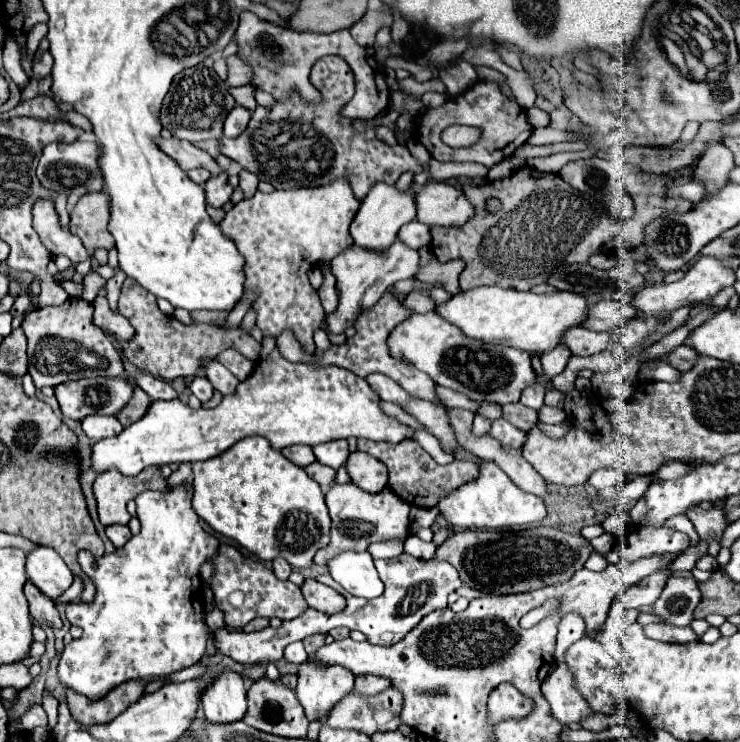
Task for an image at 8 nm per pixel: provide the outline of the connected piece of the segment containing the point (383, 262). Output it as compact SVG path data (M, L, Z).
M396 240L382 256L378 256L376 252L368 252L360 246L352 246L352 248L346 248L346 252L342 252L340 256L336 256L330 264L332 264L332 274L336 278L338 306L334 312L326 316L326 332L344 334L348 326L354 326L358 314L364 312L366 308L372 308L394 282L408 280L418 274L420 256L416 250Z

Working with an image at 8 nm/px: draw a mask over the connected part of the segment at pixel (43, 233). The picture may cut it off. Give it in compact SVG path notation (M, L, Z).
M50 200L36 202L32 216L34 216L34 228L40 234L42 244L50 250L52 256L64 254L72 260L72 264L78 264L78 262L90 258L90 252L82 246L80 238L76 238L68 230L60 228L58 214Z

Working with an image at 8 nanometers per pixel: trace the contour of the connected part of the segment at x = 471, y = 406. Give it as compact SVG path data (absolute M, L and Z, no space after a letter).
M436 386L434 390L436 390L436 398L448 408L464 408L464 410L472 410L472 412L476 412L476 408L478 408L478 402L464 398L460 392L454 392L454 390L444 388L444 386Z

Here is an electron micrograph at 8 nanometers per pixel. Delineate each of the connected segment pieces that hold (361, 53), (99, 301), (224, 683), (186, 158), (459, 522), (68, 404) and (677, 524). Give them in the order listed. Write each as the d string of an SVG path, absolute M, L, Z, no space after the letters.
M244 10L240 14L240 24L238 24L238 30L234 34L234 40L238 44L236 56L240 56L240 60L244 60L252 68L250 86L254 86L256 90L264 90L264 92L272 94L278 102L286 102L296 92L296 94L300 94L300 98L306 104L318 104L320 102L320 94L308 82L310 68L320 56L336 54L336 56L346 58L346 62L354 70L354 76L358 76L358 92L342 108L340 114L344 118L376 118L388 106L390 90L388 90L388 86L384 82L384 70L376 64L372 52L368 48L362 48L350 36L348 30L336 30L332 34L292 32L292 30L284 30L284 28L280 28L276 24L270 24L266 20L260 20L256 14Z
M96 296L94 304L94 322L114 340L130 340L134 336L134 328L130 326L130 322L118 314L118 312L110 312L108 302L104 296Z
M218 666L216 680L202 692L202 708L210 722L242 720L246 712L246 688L242 676L228 666Z
M156 138L156 144L158 144L170 158L174 158L184 172L186 172L186 170L192 170L192 168L206 168L212 176L218 176L218 174L222 172L222 168L218 166L218 162L216 162L208 152L196 148L196 146L190 144L188 140L178 140L178 138L164 140L164 138Z
M488 460L478 462L478 476L476 480L470 480L462 484L460 488L446 492L440 496L436 508L444 516L444 520L450 526L462 528L462 530L494 530L494 528L510 528L510 526L522 526L522 524L534 524L540 522L546 516L546 506L542 498L534 494L524 494L502 470L498 464L492 464Z
M84 378L62 382L54 388L62 414L74 420L82 420L88 414L118 414L130 400L132 390L132 384L124 378Z
M684 514L666 520L664 522L664 528L672 528L672 530L678 530L684 532L684 534L688 534L688 538L690 538L690 542L694 546L698 546L698 542L700 542L700 536L696 536L696 530L692 528L692 522Z

